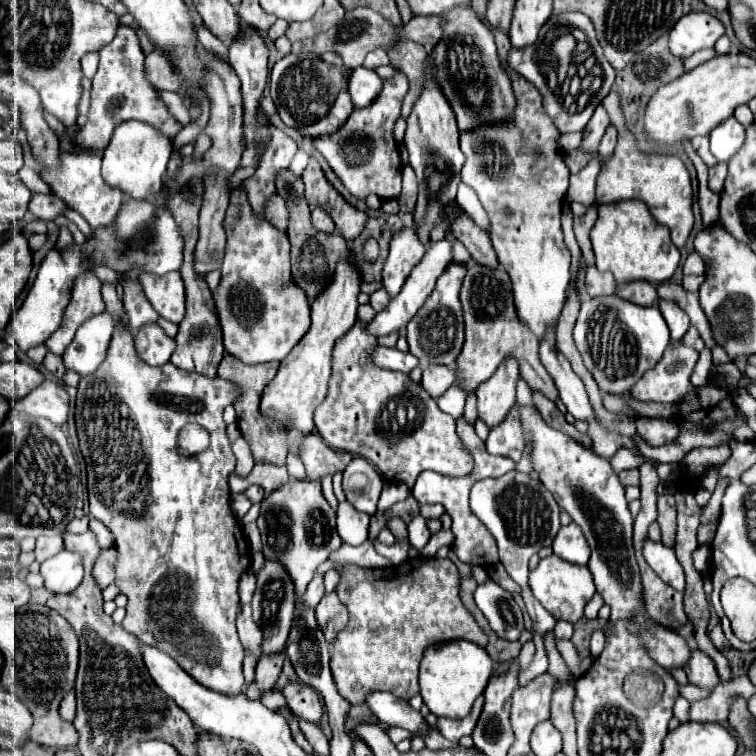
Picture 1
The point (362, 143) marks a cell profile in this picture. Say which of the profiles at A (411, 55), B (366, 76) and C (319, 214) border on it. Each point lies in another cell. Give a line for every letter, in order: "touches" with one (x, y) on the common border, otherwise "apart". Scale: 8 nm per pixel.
A: touches (408, 87)
B: touches (373, 99)
C: apart

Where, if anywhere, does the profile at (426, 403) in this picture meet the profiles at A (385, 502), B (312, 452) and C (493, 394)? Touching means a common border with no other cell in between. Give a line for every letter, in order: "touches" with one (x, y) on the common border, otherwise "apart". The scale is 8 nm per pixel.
A: touches (399, 481)
B: touches (332, 447)
C: apart

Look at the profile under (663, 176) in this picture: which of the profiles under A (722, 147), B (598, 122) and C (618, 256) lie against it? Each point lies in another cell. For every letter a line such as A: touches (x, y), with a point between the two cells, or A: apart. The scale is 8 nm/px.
A: apart
B: touches (606, 111)
C: touches (650, 213)

